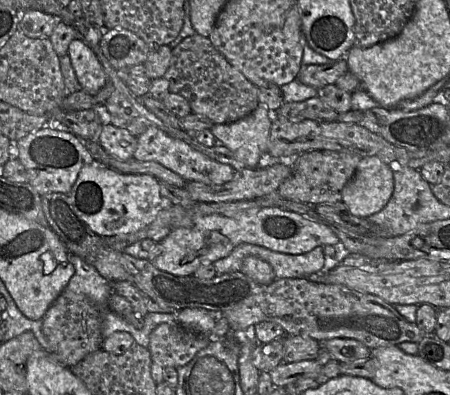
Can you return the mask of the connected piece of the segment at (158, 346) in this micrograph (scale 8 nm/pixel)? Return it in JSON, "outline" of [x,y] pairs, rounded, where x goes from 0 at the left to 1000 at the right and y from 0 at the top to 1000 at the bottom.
{"outline":[[[396,815],[360,818],[336,841],[329,884],[338,916],[393,932],[418,922],[469,863],[467,851],[411,833]]]}

